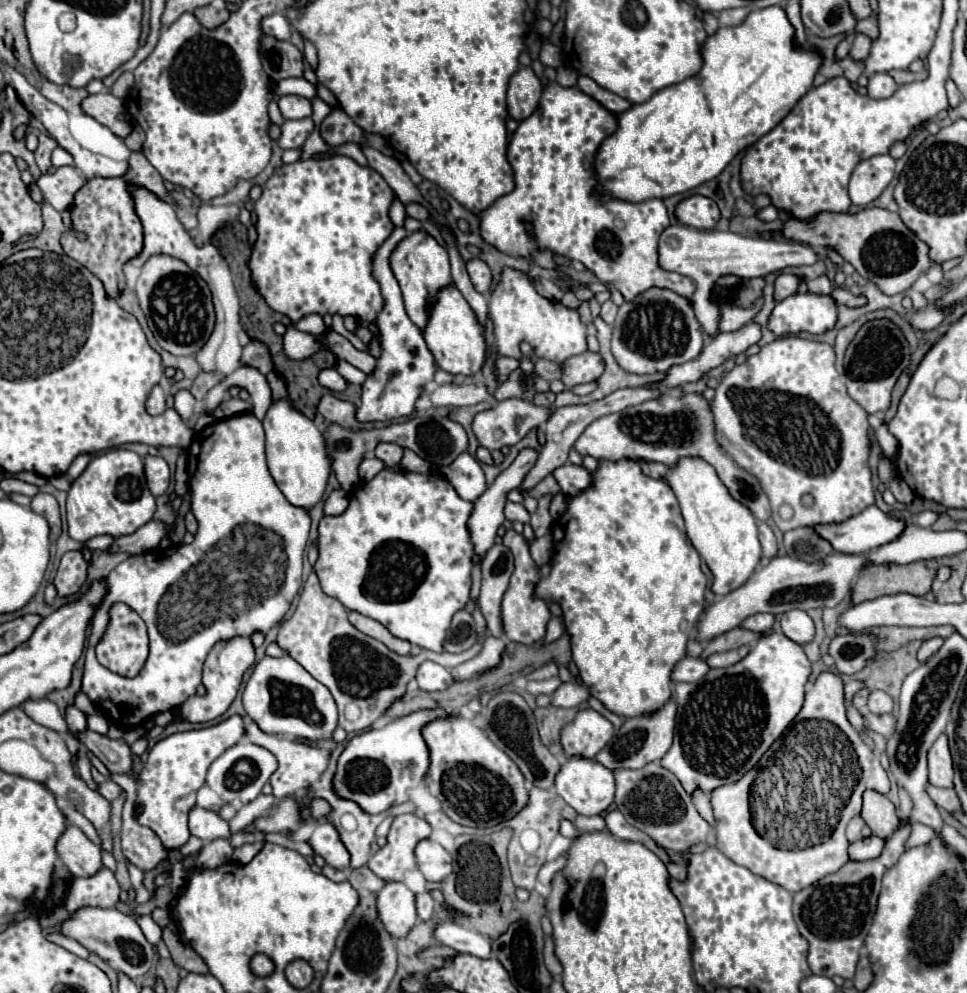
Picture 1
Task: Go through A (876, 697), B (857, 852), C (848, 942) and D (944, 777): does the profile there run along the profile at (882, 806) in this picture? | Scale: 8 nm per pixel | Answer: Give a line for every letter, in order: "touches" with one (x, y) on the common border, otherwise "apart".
A: apart
B: touches (878, 836)
C: touches (894, 832)
D: apart

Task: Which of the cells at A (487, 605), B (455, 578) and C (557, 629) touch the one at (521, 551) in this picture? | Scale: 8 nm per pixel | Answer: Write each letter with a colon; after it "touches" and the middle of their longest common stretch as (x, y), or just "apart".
A: touches (508, 584)
B: apart
C: touches (545, 628)

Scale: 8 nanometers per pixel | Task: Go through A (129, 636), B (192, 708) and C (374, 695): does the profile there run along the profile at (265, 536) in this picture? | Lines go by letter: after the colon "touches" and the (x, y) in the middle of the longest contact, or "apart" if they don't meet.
A: touches (104, 634)
B: touches (212, 648)
C: touches (298, 594)

